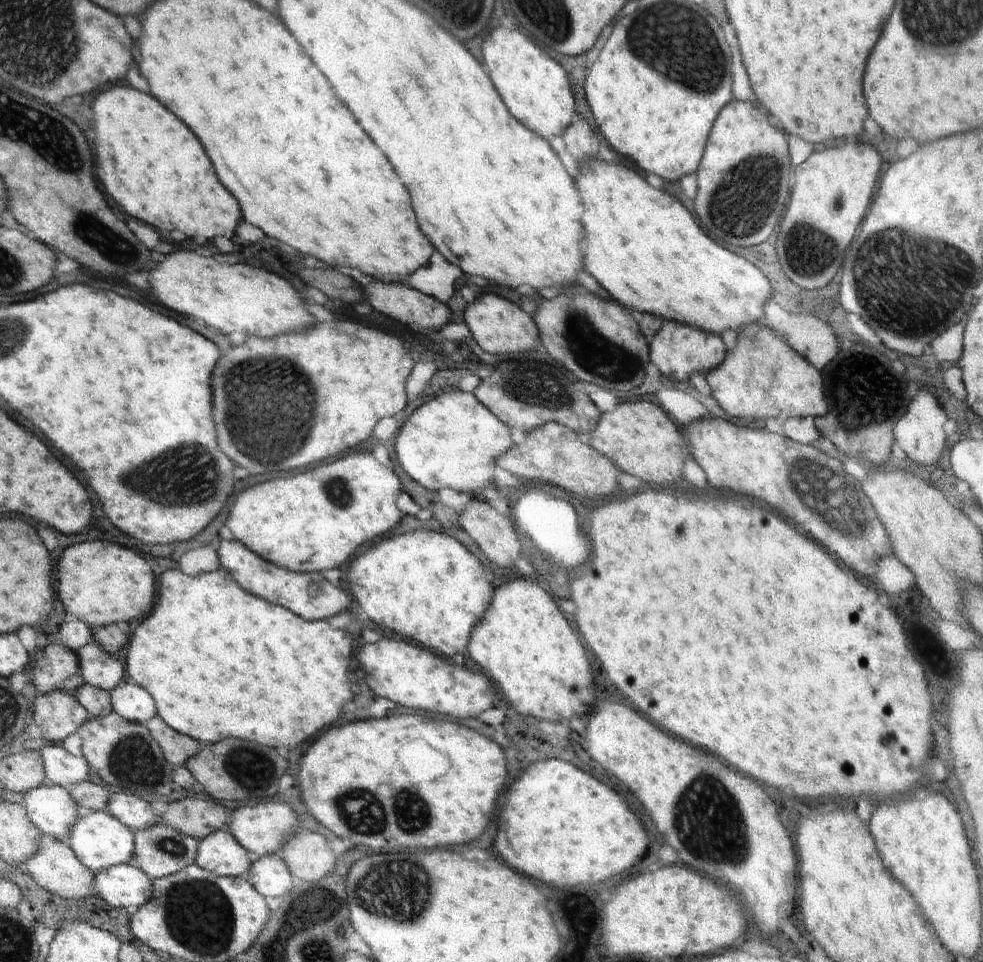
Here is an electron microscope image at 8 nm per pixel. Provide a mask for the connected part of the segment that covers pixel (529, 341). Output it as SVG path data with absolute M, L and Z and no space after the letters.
M484 294L474 304L467 305L464 320L478 346L489 354L510 358L516 354L538 353L542 348L542 340L534 319L515 303L496 294Z

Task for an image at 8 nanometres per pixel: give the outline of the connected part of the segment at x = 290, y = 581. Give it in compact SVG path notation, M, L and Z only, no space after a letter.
M221 539L216 550L218 550L221 568L226 569L233 576L240 588L248 590L250 594L262 596L272 604L280 604L288 610L294 610L306 620L322 620L334 616L340 610L348 608L350 604L350 598L342 590L332 586L328 580L324 580L320 574L296 572L279 567L259 557L240 541Z

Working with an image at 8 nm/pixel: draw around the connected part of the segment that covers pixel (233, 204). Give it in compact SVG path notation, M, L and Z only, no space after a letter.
M110 86L92 100L92 124L94 124L94 148L96 148L96 174L104 184L104 190L116 200L122 210L158 230L180 230L188 238L214 236L230 238L240 220L238 202L218 182L210 160L204 154L196 136L170 114L156 98L138 92L130 86Z

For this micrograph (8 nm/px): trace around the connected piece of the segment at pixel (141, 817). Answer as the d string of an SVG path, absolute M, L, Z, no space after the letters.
M115 789L110 793L107 811L133 832L148 830L161 820L148 802L124 789Z

